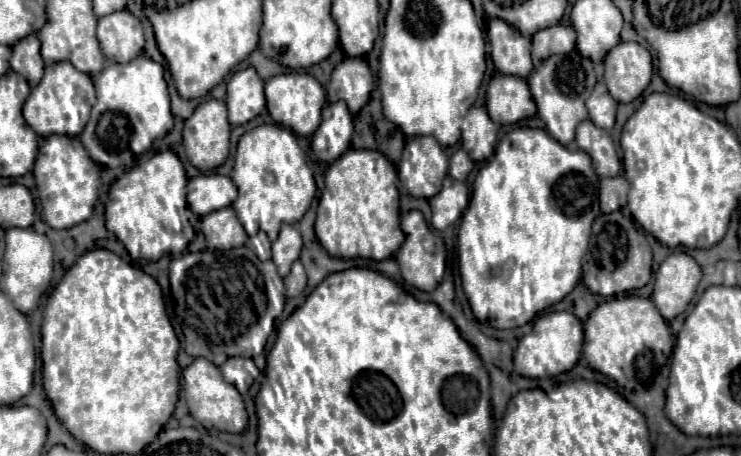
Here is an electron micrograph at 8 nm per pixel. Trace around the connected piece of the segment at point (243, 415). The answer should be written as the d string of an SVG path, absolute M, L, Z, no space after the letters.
M196 358L184 372L184 392L186 392L186 404L190 414L204 426L204 428L216 428L216 430L226 430L226 432L242 432L248 424L248 412L244 406L244 400L240 392L224 382L220 368L216 374L216 366L206 360L206 358Z

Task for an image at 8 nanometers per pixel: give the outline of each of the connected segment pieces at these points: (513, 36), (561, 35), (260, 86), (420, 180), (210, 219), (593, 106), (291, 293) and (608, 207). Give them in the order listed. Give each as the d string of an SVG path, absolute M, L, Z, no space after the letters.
M492 18L488 22L490 56L500 74L514 74L526 78L532 72L530 38L510 28L504 20Z
M566 24L542 28L532 36L532 60L536 66L554 52L572 52L572 50L574 50L574 28Z
M248 66L246 70L238 70L230 78L226 106L228 106L228 120L234 126L246 124L264 110L266 106L264 82L260 80L260 76L252 66Z
M414 136L406 142L398 174L410 196L432 198L448 174L448 156L432 136Z
M228 208L214 210L202 218L202 232L206 236L206 246L210 250L238 248L246 242L246 232L236 218L236 212Z
M598 82L598 84L596 84L594 92L592 92L590 98L586 100L586 108L588 108L588 112L590 112L590 120L592 120L594 124L598 124L600 128L610 130L610 128L614 126L618 102L606 92L604 82Z
M296 260L292 264L292 272L284 278L284 285L286 298L297 297L304 290L304 286L306 286L306 272L304 272L304 266L302 266L300 260Z
M624 176L602 178L600 180L600 210L604 214L620 210L626 204L628 188L630 188L630 184Z

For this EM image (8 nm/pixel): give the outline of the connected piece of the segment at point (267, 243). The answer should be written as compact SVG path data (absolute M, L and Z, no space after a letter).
M259 231L253 237L249 237L244 247L252 249L254 254L261 261L271 258L271 241L263 231Z

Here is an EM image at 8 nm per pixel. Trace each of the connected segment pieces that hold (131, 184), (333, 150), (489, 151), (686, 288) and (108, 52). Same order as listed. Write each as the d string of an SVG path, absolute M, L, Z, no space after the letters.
M164 150L150 160L136 164L110 186L106 228L118 236L132 260L160 260L165 255L178 256L186 250L188 240L182 232L182 216L188 214L190 220L200 219L187 204L187 182L188 177L178 156L172 150Z
M326 104L322 110L322 124L312 136L312 152L322 162L334 162L342 152L350 148L350 136L354 132L352 116L342 104Z
M470 108L462 120L462 148L472 160L480 162L494 154L498 126L490 120L486 108Z
M686 252L670 254L656 272L650 300L666 320L672 320L686 310L700 278L702 270L692 256Z
M128 10L112 12L98 20L98 42L108 60L126 64L144 48L144 28Z

